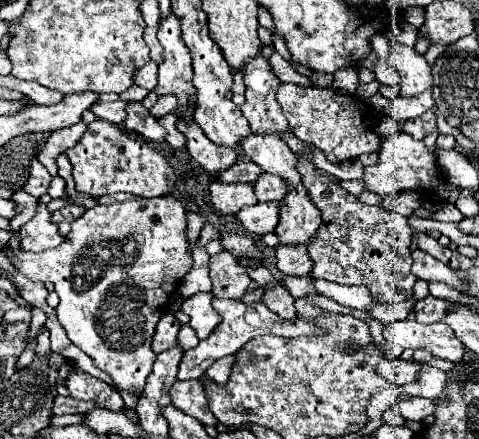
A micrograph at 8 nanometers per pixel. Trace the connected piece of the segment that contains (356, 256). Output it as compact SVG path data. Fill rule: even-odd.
M313 160L297 166L303 184L321 210L321 226L313 240L309 240L309 254L313 256L313 276L341 284L363 284L379 302L403 302L411 298L415 276L411 272L411 236L409 218L387 210L383 206L367 206L355 194L349 194L337 180L317 174Z

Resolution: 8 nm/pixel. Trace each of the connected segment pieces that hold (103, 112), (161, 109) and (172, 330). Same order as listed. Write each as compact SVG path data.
M117 100L117 102L97 102L91 106L97 118L103 118L113 124L121 124L127 118L127 100Z
M165 94L165 96L161 96L161 98L157 100L157 104L151 108L151 112L153 112L153 116L161 118L161 116L165 116L165 114L169 114L169 112L175 112L177 108L179 108L177 98L175 98L173 94Z
M167 312L165 316L161 316L161 320L157 324L157 330L155 330L155 336L153 336L153 342L151 342L153 352L161 354L163 350L173 348L177 344L179 328L181 328L181 324L177 322L177 318L171 312Z

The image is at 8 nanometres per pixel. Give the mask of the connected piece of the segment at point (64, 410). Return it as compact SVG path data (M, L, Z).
M55 396L53 400L53 408L51 412L53 414L81 414L81 412L87 412L89 408L95 408L93 404L89 402L81 402L81 400L75 400L71 396Z

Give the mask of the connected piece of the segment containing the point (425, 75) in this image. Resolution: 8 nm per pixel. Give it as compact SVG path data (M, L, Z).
M391 40L391 64L401 76L401 96L413 98L433 86L431 66L413 48Z

